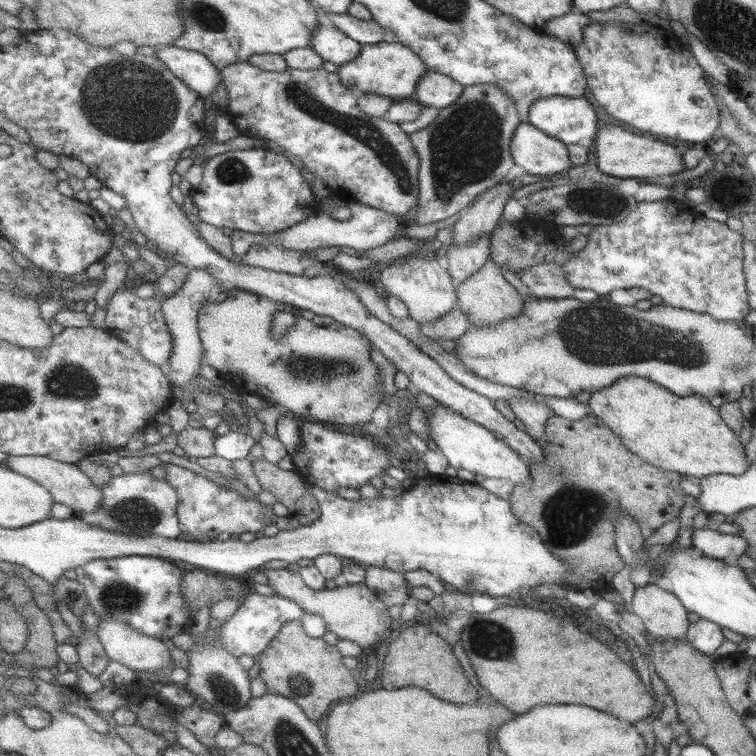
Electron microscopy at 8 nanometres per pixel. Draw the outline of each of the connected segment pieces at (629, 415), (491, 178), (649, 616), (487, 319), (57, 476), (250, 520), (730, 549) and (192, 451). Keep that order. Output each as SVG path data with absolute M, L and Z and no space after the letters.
M638 376L618 378L610 386L591 393L591 396L588 402L590 415L603 420L630 452L662 470L701 480L714 474L742 476L746 472L745 446L740 443L738 433L724 422L719 410L704 396L676 396L663 386Z
M477 84L465 88L460 99L424 130L412 133L422 157L421 204L411 219L422 224L442 222L466 210L489 190L502 184L514 164L514 131L521 124L514 97L499 84Z
M656 584L636 587L630 611L637 614L646 631L657 639L684 639L689 622L687 608L670 591Z
M492 260L478 273L469 278L466 284L458 286L459 306L472 321L474 328L484 328L521 314L525 296L518 293L514 284L504 276L502 265Z
M9 455L7 461L3 464L7 464L12 467L14 471L28 476L38 483L46 486L50 490L50 493L54 495L55 502L60 502L67 506L70 506L77 513L91 513L97 511L105 499L104 491L102 487L97 486L90 476L86 472L82 471L77 464L70 464L68 462L62 462L60 460L54 460L49 456L14 456Z
M175 460L165 463L167 477L170 485L178 489L181 503L179 515L186 530L186 536L198 541L217 540L225 538L228 534L244 534L244 532L260 532L272 524L278 522L274 505L266 505L258 499L248 499L238 494L233 488L220 486L206 478L204 474L198 474L194 470L176 465Z
M694 528L692 531L692 546L703 552L704 556L716 560L737 560L745 554L747 540L741 536L722 534L705 528Z
M206 427L186 428L178 435L178 445L191 459L211 457L218 454L217 434Z

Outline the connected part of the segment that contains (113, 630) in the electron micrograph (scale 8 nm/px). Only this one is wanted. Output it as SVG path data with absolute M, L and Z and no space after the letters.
M103 620L98 634L108 654L134 671L168 668L172 654L160 637L142 634L136 627L116 620Z

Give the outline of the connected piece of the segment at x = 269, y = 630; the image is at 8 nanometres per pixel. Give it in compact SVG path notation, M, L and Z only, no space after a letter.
M254 593L247 595L240 610L232 620L220 627L221 641L236 656L263 654L270 648L273 640L281 635L286 624L302 620L307 610L297 601L284 595L265 595Z

